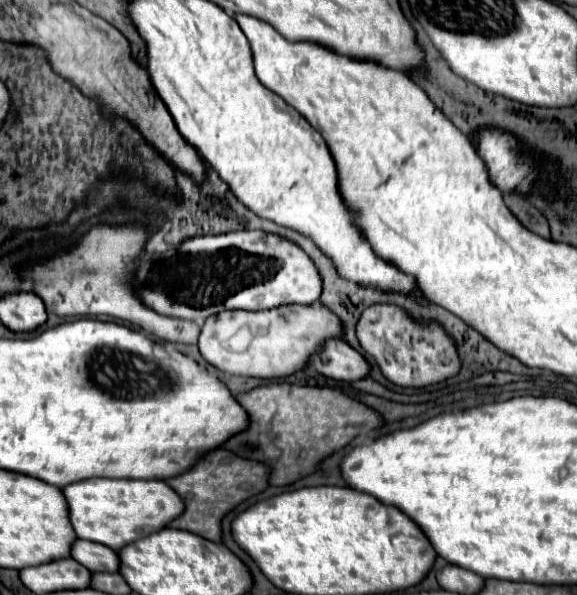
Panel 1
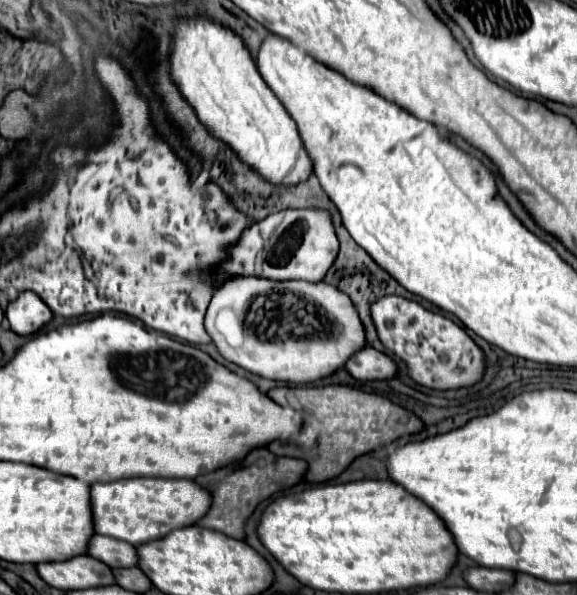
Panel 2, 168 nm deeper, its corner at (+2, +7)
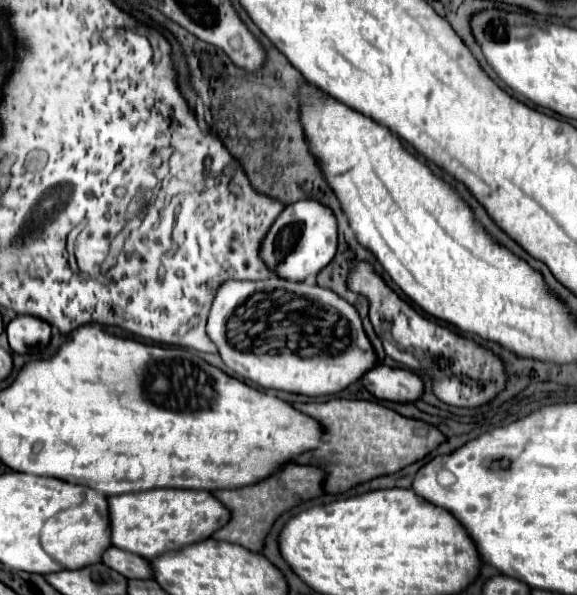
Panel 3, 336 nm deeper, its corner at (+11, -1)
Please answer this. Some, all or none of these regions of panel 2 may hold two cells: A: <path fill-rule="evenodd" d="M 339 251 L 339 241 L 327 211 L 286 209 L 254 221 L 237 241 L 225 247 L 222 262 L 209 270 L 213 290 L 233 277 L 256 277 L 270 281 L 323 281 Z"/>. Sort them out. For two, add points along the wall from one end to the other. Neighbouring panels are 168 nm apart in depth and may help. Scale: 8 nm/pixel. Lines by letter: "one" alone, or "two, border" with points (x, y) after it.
A: one

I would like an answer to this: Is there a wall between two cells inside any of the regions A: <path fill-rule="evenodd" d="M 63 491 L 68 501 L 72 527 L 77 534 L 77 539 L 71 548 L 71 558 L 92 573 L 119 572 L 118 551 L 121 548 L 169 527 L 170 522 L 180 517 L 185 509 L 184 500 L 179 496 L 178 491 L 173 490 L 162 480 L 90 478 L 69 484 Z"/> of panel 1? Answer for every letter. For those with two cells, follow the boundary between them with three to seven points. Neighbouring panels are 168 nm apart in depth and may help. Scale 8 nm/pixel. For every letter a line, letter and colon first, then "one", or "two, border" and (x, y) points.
A: two, border (77, 539), (90, 539), (108, 545), (117, 551)

